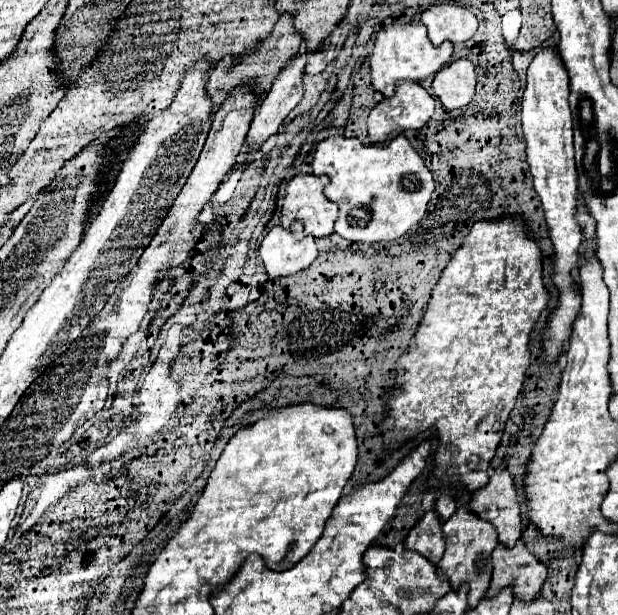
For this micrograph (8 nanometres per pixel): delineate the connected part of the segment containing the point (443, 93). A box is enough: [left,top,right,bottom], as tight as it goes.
[433,58,475,108]

